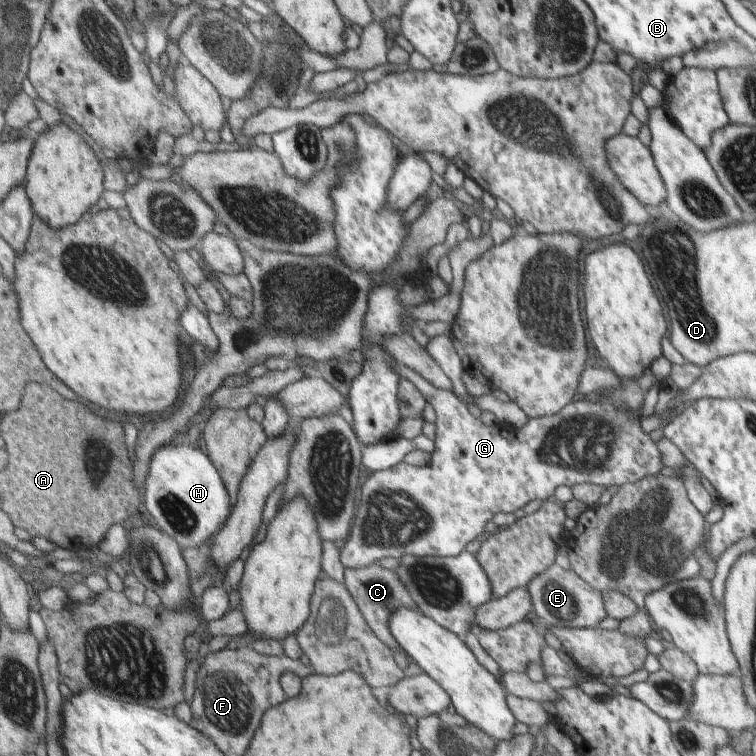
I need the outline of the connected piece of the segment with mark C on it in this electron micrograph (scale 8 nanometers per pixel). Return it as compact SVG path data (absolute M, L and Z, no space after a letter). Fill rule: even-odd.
M373 563L368 567L360 569L344 569L344 587L351 595L360 615L365 620L369 630L380 640L387 648L399 648L396 639L393 638L391 630L389 630L388 622L391 618L392 610L397 610L401 607L417 609L416 603L412 600L407 588L400 581L399 575L394 571L380 568L377 563Z

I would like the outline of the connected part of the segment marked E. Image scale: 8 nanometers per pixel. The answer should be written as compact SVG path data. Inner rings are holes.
M553 564L551 569L545 570L542 576L534 576L525 586L530 598L530 605L535 611L537 619L553 627L597 627L598 622L606 616L600 592L591 588L577 576L570 568L563 569Z

